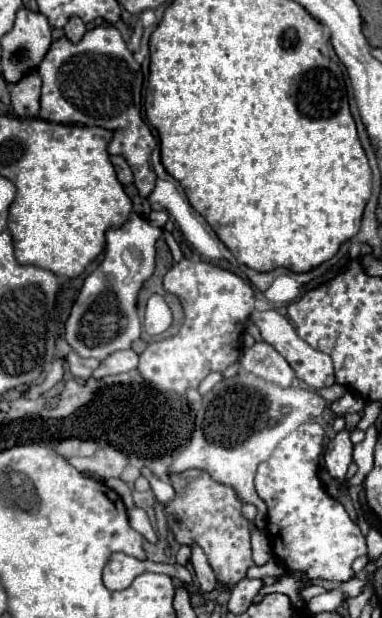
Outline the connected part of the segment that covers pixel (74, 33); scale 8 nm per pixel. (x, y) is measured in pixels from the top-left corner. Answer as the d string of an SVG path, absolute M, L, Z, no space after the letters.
M72 17L72 19L66 23L66 27L64 27L64 35L66 35L72 43L78 43L78 41L84 37L84 33L86 33L86 25L84 25L78 17Z

